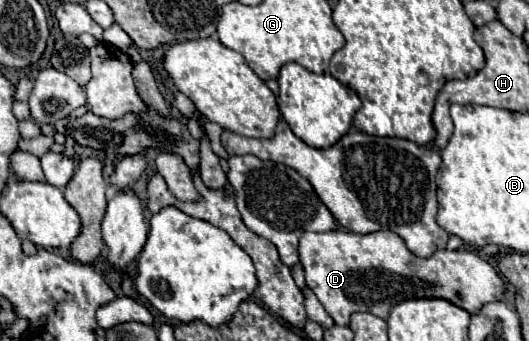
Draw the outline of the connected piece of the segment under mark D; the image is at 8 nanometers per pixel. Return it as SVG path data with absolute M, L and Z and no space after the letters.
M305 231L299 239L299 257L301 265L305 271L305 279L309 289L317 295L325 311L331 315L331 319L337 325L349 325L351 313L357 311L369 311L381 319L387 319L389 309L403 301L403 299L413 299L413 297L441 297L447 299L469 313L479 311L479 307L487 301L495 301L503 297L503 279L497 275L497 271L479 255L457 249L457 251L447 251L447 249L437 249L431 257L417 257L413 255L405 241L393 233L393 231L375 231L367 235L351 233L351 231L325 231L325 233L311 233Z

